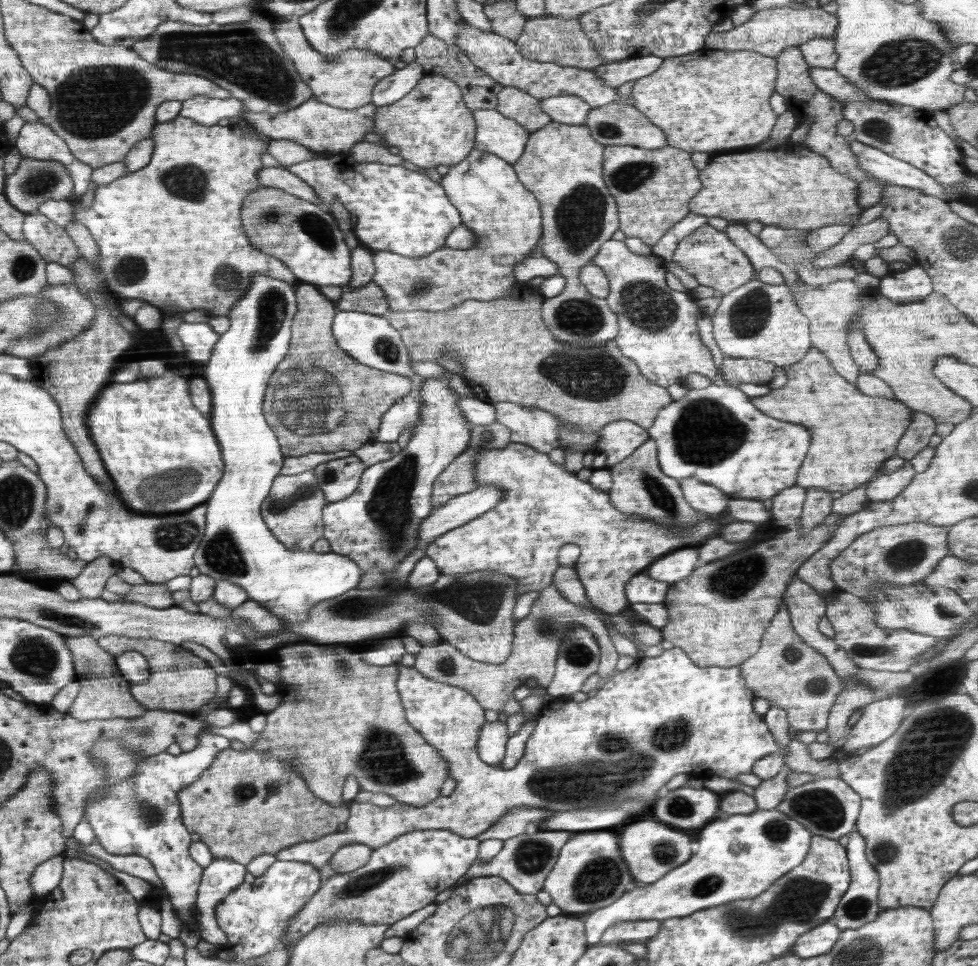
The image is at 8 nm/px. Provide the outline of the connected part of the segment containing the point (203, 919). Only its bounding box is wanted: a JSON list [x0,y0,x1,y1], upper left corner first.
[195,858,249,947]

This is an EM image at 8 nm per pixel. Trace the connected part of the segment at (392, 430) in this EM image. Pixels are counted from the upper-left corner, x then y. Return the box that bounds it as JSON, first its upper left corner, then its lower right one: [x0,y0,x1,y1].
[376,395,422,442]

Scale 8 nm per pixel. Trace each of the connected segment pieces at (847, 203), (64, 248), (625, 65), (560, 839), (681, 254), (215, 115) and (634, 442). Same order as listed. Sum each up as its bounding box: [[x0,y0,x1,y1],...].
[[689,143,865,231],[24,212,81,268],[591,55,663,90],[456,831,570,895],[672,223,757,295],[180,96,246,126],[595,420,649,468]]

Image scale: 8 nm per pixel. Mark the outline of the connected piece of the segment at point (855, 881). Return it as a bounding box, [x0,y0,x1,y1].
[832,830,885,931]

